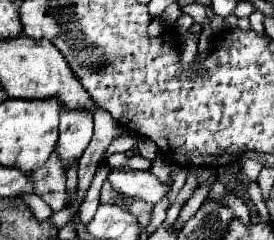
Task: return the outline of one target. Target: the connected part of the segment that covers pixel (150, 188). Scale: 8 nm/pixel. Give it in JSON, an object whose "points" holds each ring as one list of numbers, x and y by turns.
{"points":[[113,168,109,172,109,182,119,194,151,204,159,202,167,192,167,188,149,170]]}

